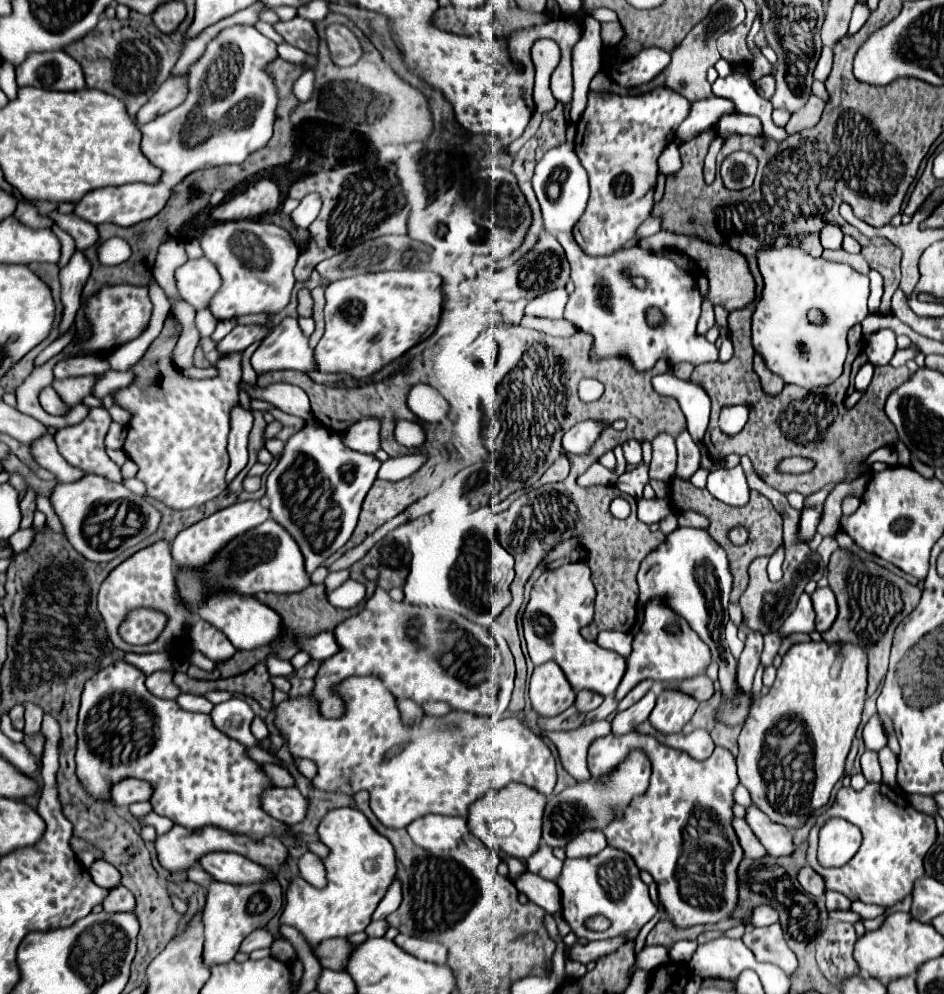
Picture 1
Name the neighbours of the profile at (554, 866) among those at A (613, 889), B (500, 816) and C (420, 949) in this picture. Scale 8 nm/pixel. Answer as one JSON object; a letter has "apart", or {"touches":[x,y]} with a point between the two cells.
{"A":{"touches":[560,872]},"B":{"touches":[534,852]},"C":"apart"}

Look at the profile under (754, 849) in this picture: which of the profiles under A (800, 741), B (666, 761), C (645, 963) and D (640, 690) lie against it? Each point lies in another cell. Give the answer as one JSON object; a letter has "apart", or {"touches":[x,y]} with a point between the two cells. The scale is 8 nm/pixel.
{"A":"apart","B":{"touches":[736,836]},"C":"apart","D":"apart"}

